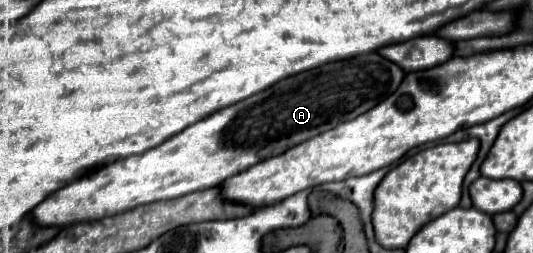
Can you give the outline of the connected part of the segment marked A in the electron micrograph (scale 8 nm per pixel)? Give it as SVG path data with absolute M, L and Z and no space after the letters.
M362 54L296 74L236 106L210 114L188 126L188 130L168 138L168 142L162 142L136 158L124 158L124 162L102 166L96 172L70 182L34 208L34 220L40 226L90 222L132 210L140 204L172 200L190 192L220 186L230 176L248 170L260 160L278 156L308 138L368 112L396 92L404 74L406 72L400 66L380 54Z

